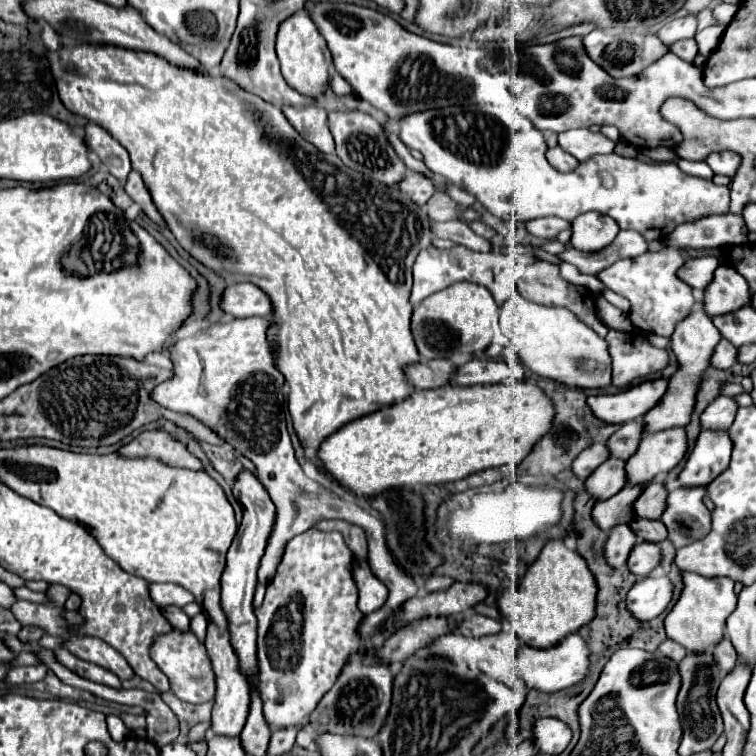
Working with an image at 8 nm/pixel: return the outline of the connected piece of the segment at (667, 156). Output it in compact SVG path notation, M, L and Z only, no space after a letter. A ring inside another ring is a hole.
M656 147L656 149L648 149L646 157L650 157L652 161L674 161L676 153L666 147Z

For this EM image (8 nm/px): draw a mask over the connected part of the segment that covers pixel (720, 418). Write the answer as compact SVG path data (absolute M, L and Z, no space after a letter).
M728 395L716 397L700 417L702 429L728 429L734 421L736 411L738 403L734 401L734 397Z

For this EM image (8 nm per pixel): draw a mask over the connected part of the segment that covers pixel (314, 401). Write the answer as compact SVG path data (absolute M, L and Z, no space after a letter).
M90 43L60 45L56 51L48 51L48 53L46 53L46 59L50 61L50 71L52 71L52 75L54 75L56 89L58 89L58 95L60 95L60 101L64 103L64 107L66 107L68 111L76 113L76 115L86 117L88 121L92 121L92 123L96 123L96 125L100 125L100 127L104 127L104 129L130 153L132 169L140 171L140 175L142 175L142 179L144 179L144 183L146 183L146 187L148 187L148 191L150 191L150 195L152 195L154 205L158 207L158 211L160 211L166 227L172 231L172 235L176 237L176 241L178 241L196 261L200 261L202 265L206 265L208 269L212 269L214 273L218 273L220 277L224 277L228 283L250 281L250 283L262 287L262 291L268 291L270 299L274 299L274 315L272 315L272 319L274 319L274 339L278 339L278 369L282 371L282 375L286 377L286 381L288 381L288 385L290 385L288 411L290 411L290 415L292 415L292 425L294 425L294 431L296 431L298 439L300 439L302 447L304 447L304 449L306 449L306 447L312 447L312 449L314 449L314 455L310 457L310 463L314 463L316 469L318 469L326 479L330 479L330 475L322 471L322 461L318 459L318 453L316 453L318 447L320 447L320 443L322 443L322 439L326 439L328 435L336 433L336 431L338 431L340 427L344 427L346 423L350 423L350 421L354 421L354 419L360 419L362 415L370 415L370 413L374 413L374 411L380 411L380 409L384 409L384 407L390 407L390 405L394 405L394 403L404 401L404 399L410 397L412 391L414 391L414 387L408 383L408 377L406 377L406 371L404 371L408 365L414 365L414 363L420 361L420 355L418 355L418 351L416 351L416 343L414 343L414 337L412 337L412 331L410 331L410 319L412 319L412 311L414 311L414 307L410 305L410 289L412 289L412 265L414 265L414 259L416 259L416 255L418 255L424 247L430 247L430 235L432 235L432 233L430 233L430 219L428 219L428 215L424 213L424 223L422 223L418 205L410 203L410 199L406 199L406 195L400 195L400 191L394 191L394 189L390 189L388 185L382 185L382 183L378 183L378 181L374 181L374 179L370 179L370 177L366 177L366 175L362 175L362 173L346 167L346 165L338 159L338 155L328 155L328 153L318 151L312 143L308 143L306 139L302 139L302 137L298 135L298 131L286 121L286 117L284 117L284 113L282 113L280 107L276 107L276 105L268 103L268 101L260 99L258 95L252 95L250 91L242 89L238 83L234 83L234 81L228 79L228 77L212 75L212 73L206 75L206 73L200 73L200 71L196 71L196 69L186 69L186 67L174 67L168 59L160 59L160 55L154 55L154 53L148 53L148 51L126 51L126 49L114 47L114 45L90 45Z

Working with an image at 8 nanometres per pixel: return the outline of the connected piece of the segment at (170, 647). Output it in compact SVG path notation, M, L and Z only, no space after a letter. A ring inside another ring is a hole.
M172 629L168 633L154 637L154 641L150 645L150 657L170 677L172 693L178 699L182 699L186 703L194 703L194 705L214 701L216 675L212 671L212 663L210 663L210 657L206 653L204 643L192 631Z

